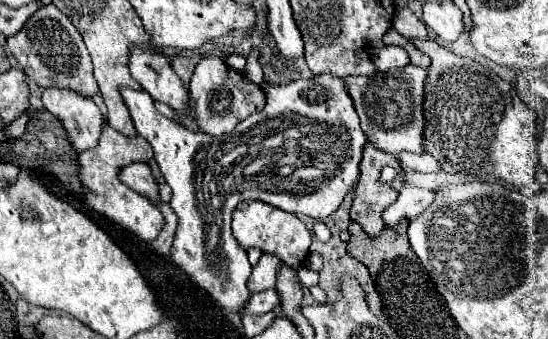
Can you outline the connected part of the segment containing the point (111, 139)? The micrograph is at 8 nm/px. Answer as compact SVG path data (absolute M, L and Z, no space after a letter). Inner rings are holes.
M109 126L103 128L101 140L93 150L79 154L79 180L85 184L85 202L91 210L103 214L117 226L133 232L143 242L151 242L157 238L159 230L163 228L165 220L157 206L153 206L145 196L133 192L123 182L115 180L115 166L127 166L133 162L149 162L153 158L153 148L145 138L139 136L125 136L121 132L111 130Z

